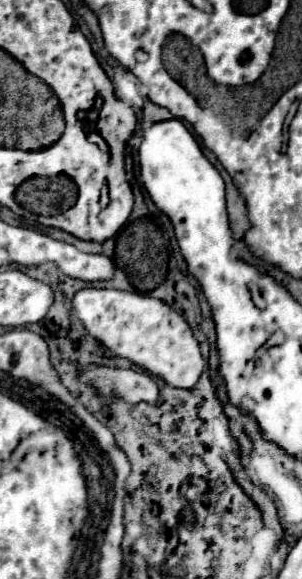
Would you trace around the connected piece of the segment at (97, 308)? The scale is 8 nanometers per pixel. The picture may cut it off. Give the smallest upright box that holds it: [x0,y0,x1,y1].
[71,288,203,388]

